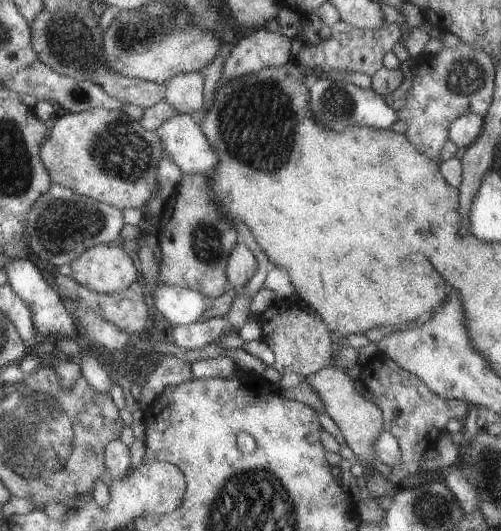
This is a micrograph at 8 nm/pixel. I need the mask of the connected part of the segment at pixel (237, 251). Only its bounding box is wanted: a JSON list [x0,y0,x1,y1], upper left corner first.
[226,242,257,290]

